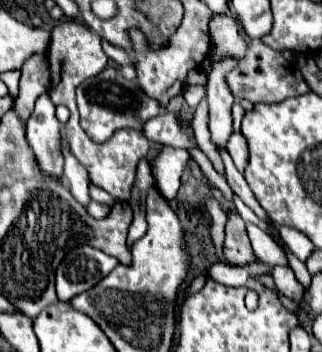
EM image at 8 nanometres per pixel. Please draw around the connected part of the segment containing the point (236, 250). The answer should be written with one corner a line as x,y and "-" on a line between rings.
234,210
225,227
224,257
232,265
246,265
254,259
252,247
248,247
246,227
239,213

